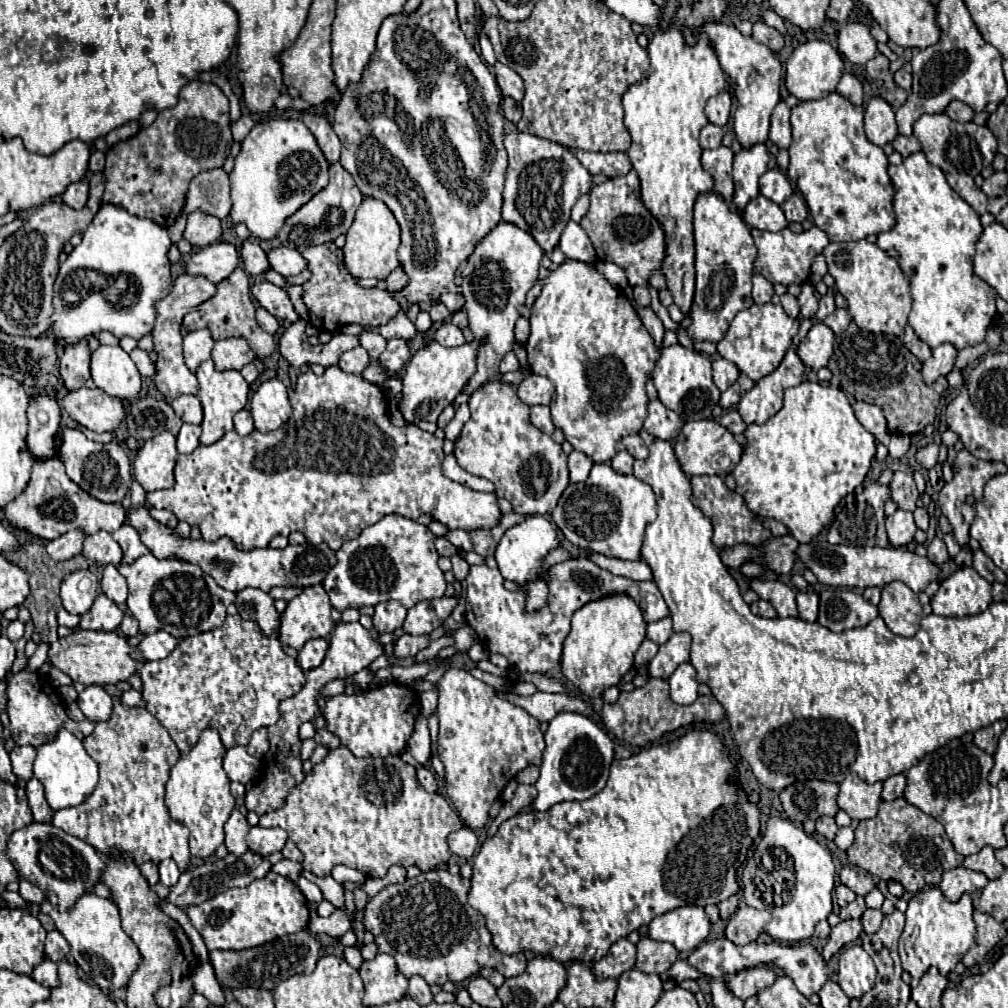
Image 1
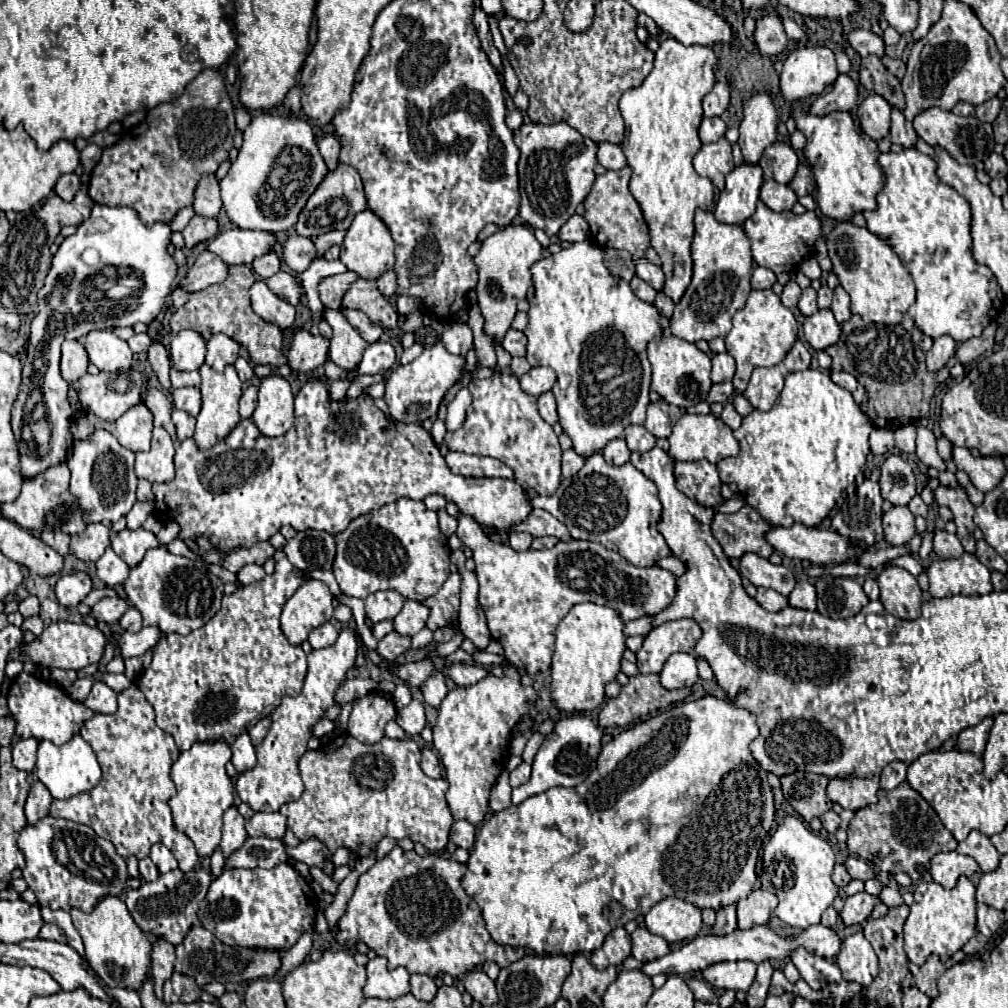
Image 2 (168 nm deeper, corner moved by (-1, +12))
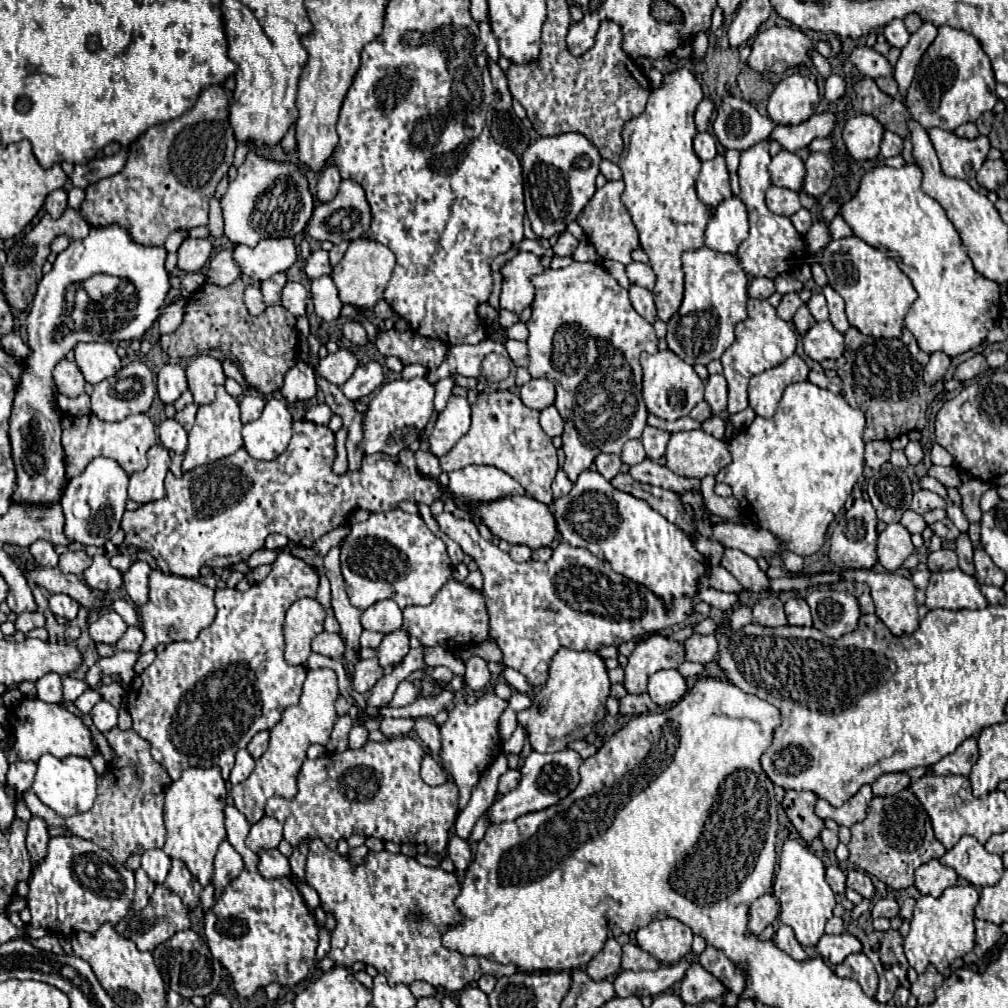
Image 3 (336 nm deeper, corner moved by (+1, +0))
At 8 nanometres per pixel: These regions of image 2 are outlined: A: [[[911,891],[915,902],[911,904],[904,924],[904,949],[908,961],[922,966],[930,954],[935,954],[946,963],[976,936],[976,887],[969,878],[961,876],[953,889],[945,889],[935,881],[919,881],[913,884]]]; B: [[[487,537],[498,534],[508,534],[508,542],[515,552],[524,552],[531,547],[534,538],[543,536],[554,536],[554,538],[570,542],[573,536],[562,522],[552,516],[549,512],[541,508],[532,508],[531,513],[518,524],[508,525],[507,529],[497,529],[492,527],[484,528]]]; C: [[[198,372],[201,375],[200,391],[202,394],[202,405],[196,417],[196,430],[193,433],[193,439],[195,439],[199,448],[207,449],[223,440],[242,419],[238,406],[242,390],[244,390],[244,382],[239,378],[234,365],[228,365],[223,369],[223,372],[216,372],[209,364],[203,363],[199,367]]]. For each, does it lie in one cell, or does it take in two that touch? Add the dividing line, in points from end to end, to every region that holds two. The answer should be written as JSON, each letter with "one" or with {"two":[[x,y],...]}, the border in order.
{"A":"one","B":{"two":[[507,533],[509,531],[526,531],[534,537]]},"C":"one"}

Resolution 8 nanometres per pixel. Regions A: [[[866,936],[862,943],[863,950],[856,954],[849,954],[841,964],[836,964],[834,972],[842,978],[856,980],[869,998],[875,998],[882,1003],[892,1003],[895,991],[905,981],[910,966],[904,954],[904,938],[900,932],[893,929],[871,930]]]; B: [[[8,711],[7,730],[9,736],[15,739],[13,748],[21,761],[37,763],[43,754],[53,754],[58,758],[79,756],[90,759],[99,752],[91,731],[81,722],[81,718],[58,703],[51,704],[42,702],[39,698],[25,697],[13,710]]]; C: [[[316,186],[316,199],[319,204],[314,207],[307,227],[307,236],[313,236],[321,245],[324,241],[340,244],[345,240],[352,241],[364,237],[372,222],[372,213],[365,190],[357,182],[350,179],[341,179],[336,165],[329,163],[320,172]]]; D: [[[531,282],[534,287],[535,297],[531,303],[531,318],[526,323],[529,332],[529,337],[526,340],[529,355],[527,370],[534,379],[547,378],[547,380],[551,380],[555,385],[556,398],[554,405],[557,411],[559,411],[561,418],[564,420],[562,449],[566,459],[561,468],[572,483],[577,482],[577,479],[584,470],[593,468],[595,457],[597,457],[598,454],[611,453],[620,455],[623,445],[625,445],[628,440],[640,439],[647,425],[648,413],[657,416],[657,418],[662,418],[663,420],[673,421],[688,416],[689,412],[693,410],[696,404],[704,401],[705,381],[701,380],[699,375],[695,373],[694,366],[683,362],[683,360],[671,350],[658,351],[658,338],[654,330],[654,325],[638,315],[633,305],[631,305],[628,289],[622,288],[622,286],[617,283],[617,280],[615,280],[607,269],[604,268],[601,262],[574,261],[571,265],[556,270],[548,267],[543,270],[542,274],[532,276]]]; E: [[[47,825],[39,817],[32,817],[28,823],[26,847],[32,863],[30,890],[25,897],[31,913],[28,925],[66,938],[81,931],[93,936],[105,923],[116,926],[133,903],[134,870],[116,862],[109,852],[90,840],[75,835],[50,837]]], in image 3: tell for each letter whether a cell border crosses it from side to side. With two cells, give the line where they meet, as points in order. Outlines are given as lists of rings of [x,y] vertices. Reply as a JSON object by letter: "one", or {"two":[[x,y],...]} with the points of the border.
{"A":{"two":[[862,950],[873,964],[877,974],[875,997]]},"B":"one","C":{"two":[[342,179],[339,182],[336,194],[328,201],[319,203]]},"D":{"two":[[657,351],[643,351],[638,357],[642,374],[641,394],[644,406],[648,412]]},"E":{"two":[[50,837],[46,853],[33,871]]}}

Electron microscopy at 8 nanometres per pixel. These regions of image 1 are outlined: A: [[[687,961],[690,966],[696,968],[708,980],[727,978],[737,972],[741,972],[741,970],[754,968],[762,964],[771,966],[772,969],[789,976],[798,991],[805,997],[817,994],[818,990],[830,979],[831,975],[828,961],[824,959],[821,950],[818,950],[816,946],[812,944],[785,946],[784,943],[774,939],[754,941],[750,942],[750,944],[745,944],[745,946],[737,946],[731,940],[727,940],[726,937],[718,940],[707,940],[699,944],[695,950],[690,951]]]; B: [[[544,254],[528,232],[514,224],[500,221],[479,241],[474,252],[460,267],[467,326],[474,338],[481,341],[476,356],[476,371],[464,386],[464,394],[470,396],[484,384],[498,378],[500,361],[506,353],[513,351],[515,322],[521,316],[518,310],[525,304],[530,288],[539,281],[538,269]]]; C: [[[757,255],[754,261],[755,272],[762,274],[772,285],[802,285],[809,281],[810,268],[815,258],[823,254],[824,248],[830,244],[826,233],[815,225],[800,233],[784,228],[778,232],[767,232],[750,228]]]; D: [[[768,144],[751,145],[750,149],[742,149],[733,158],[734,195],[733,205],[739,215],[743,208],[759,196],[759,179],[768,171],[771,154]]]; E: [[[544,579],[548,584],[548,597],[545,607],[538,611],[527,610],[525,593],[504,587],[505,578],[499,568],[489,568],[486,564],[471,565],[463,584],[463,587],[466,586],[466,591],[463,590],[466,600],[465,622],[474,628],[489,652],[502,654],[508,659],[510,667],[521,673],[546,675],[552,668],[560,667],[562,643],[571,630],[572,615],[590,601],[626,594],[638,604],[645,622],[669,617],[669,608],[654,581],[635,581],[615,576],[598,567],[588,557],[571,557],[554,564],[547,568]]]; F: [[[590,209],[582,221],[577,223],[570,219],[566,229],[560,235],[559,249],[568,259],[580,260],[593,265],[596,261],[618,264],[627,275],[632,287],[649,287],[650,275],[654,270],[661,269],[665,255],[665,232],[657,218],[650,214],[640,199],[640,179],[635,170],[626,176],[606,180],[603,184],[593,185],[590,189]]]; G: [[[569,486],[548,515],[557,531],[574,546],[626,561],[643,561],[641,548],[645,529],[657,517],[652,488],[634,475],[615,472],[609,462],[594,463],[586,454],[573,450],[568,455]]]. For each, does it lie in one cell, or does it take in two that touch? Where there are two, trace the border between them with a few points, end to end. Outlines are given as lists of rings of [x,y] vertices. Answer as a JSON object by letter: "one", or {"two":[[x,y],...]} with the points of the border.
{"A":"one","B":"one","C":"one","D":"one","E":"one","F":{"two":[[579,222],[579,225],[591,241],[597,260]]},"G":{"two":[[595,463],[590,468],[585,480],[569,483]]}}

